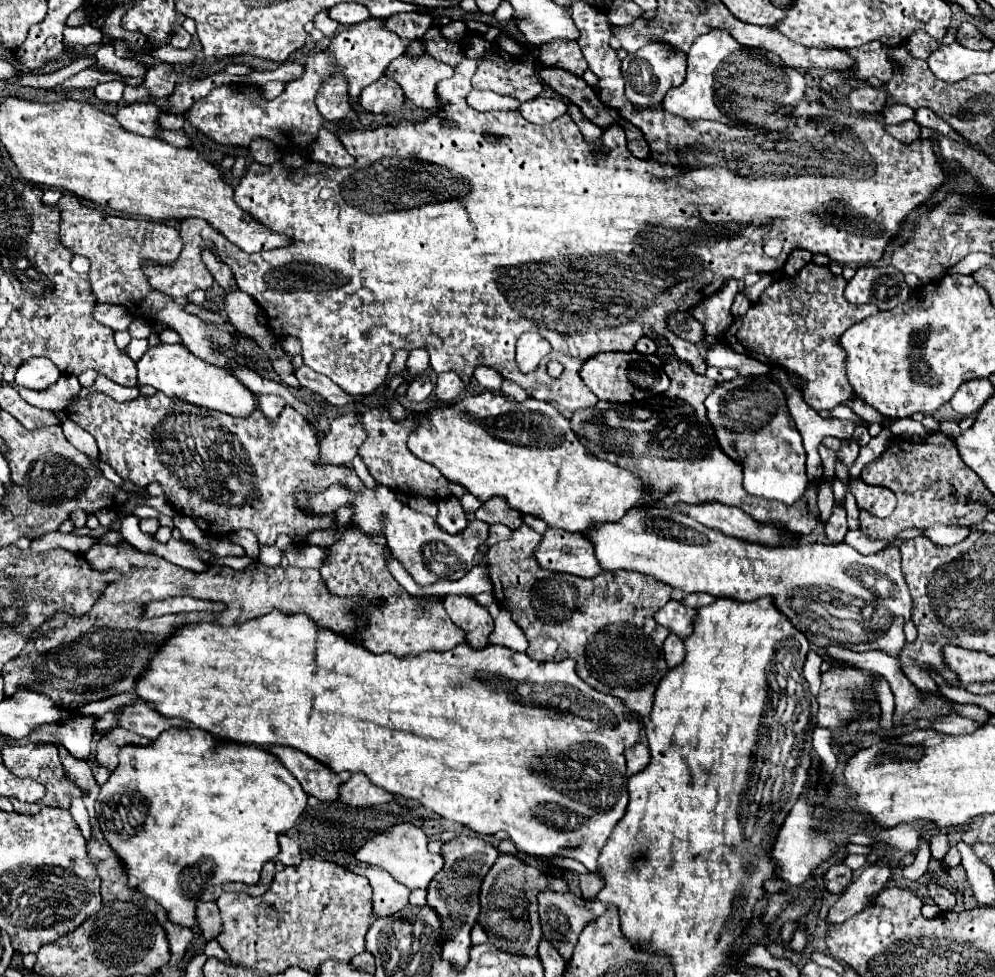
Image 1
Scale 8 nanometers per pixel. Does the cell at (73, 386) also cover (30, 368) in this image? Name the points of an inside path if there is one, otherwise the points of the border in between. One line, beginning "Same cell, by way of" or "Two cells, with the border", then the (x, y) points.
Two cells, with the border (17, 387), (42, 391), (48, 388), (48, 386), (54, 385), (54, 382), (57, 382), (63, 373)

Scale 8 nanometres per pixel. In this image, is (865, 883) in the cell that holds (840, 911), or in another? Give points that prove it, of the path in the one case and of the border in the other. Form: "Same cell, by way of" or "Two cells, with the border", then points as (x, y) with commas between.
Same cell, by way of (851, 896)

